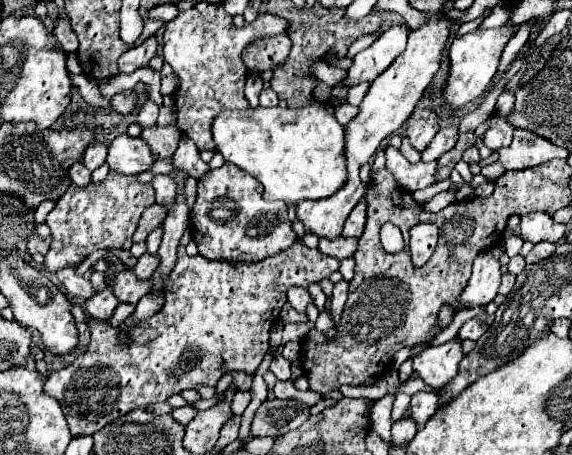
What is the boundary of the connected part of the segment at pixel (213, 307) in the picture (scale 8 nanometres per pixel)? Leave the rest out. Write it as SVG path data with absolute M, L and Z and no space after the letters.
M293 243L287 251L251 265L233 265L229 261L205 261L205 257L189 257L185 253L185 247L179 245L177 265L165 281L163 309L153 317L141 321L139 325L127 329L127 333L131 333L129 345L121 345L121 341L117 339L121 327L91 321L91 349L79 355L69 367L51 371L45 377L45 393L59 401L71 433L77 437L93 435L113 419L133 409L145 407L149 403L167 401L175 393L195 389L195 385L207 383L215 387L219 377L229 371L243 371L247 375L255 375L263 353L269 347L269 329L287 301L287 289L291 285L309 287L311 283L319 283L321 279L329 277L337 269L337 259L321 253L319 249L309 249L303 243Z

